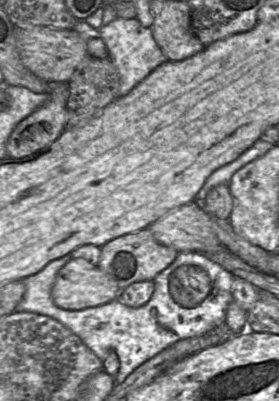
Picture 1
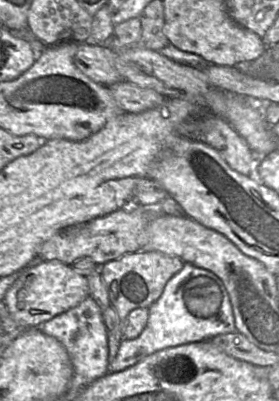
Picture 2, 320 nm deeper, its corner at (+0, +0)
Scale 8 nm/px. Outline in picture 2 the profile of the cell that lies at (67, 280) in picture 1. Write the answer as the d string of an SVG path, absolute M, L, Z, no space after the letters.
M37 257L8 289L3 301L11 317L18 324L25 328L36 328L76 307L88 296L90 296L88 279L73 266Z

